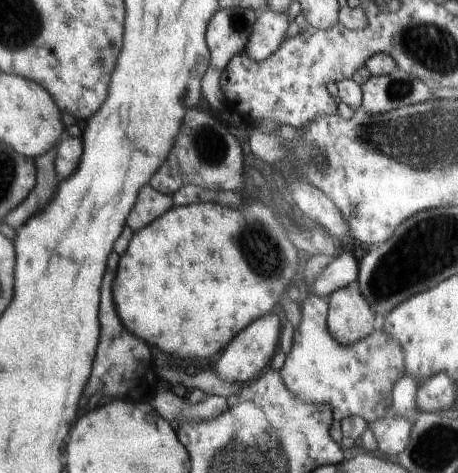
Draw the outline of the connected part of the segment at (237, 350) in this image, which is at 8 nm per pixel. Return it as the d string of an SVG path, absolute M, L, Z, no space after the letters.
M270 312L265 318L258 318L256 322L250 326L246 326L246 331L242 331L242 335L238 335L238 339L234 339L221 357L213 363L211 369L222 381L226 383L237 383L238 381L248 381L254 375L260 375L262 369L270 363L276 345L278 345L278 337L280 337L280 317L276 312Z

